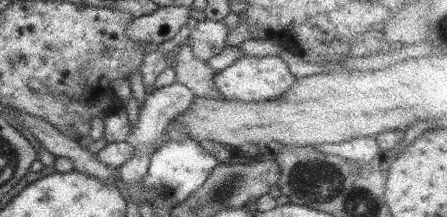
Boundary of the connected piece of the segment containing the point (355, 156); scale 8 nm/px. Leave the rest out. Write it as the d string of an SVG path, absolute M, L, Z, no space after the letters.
M374 137L349 139L344 143L323 143L318 147L328 154L337 154L359 163L370 163L380 152L381 146Z

